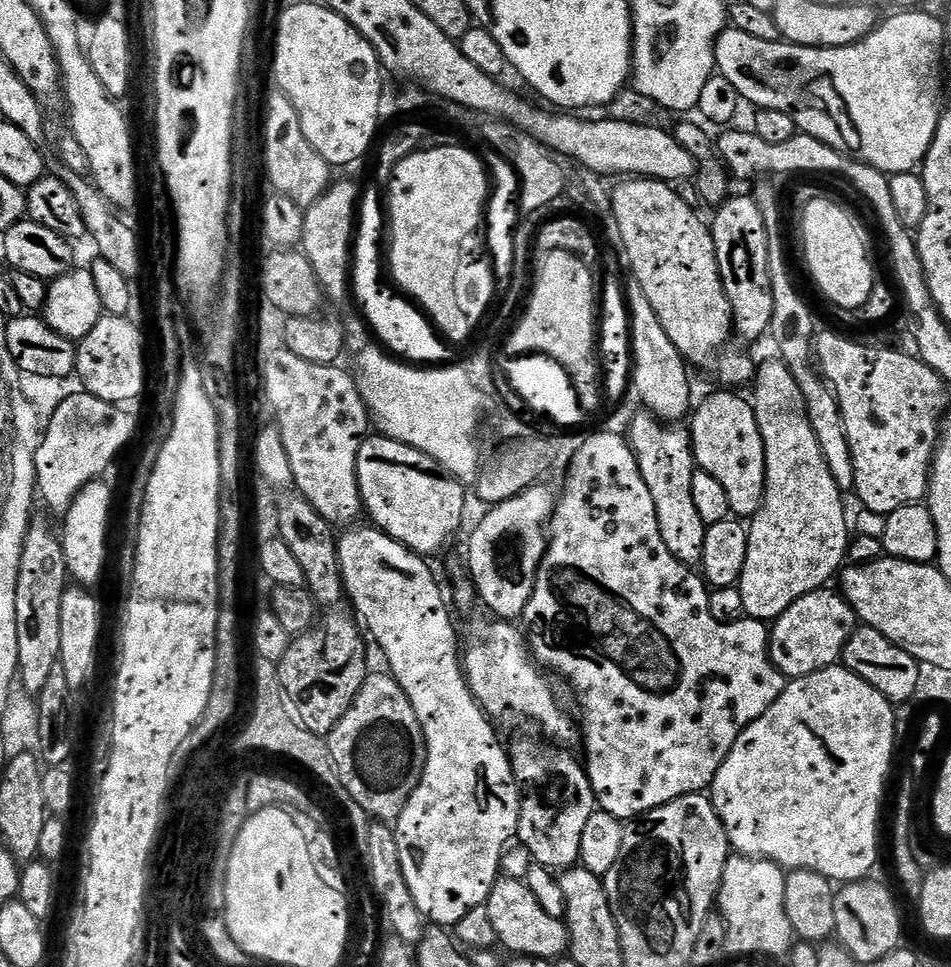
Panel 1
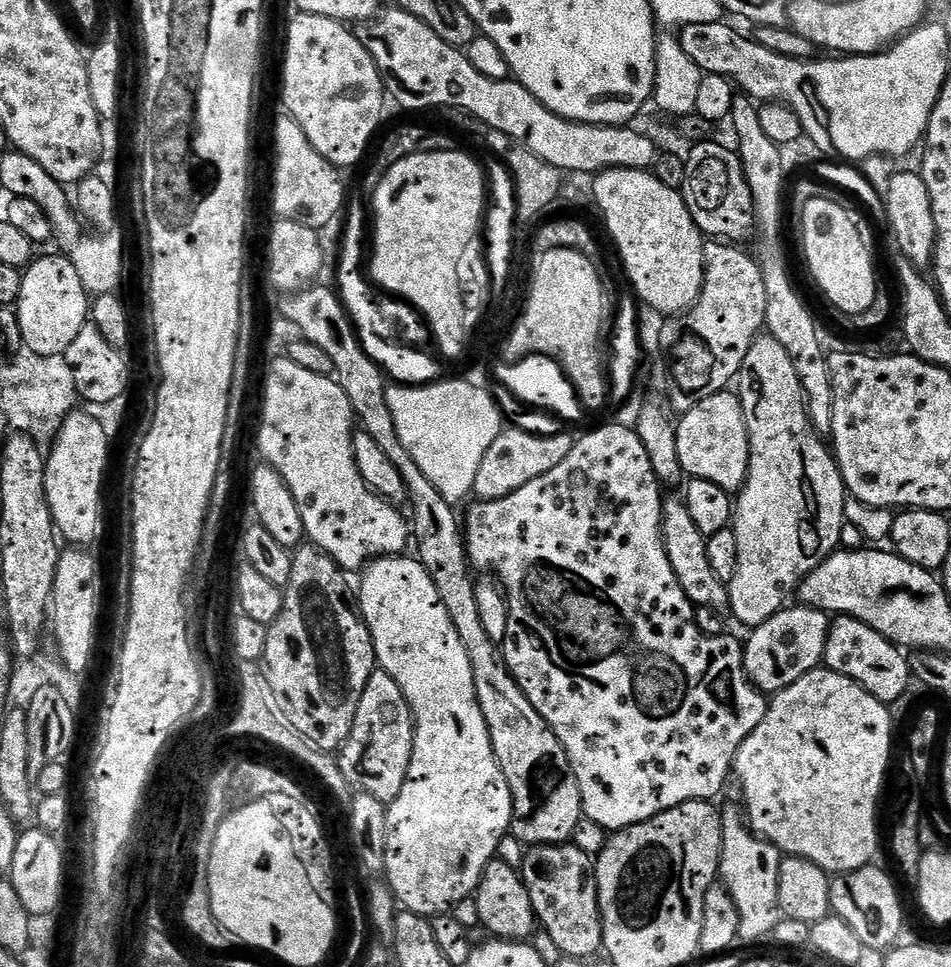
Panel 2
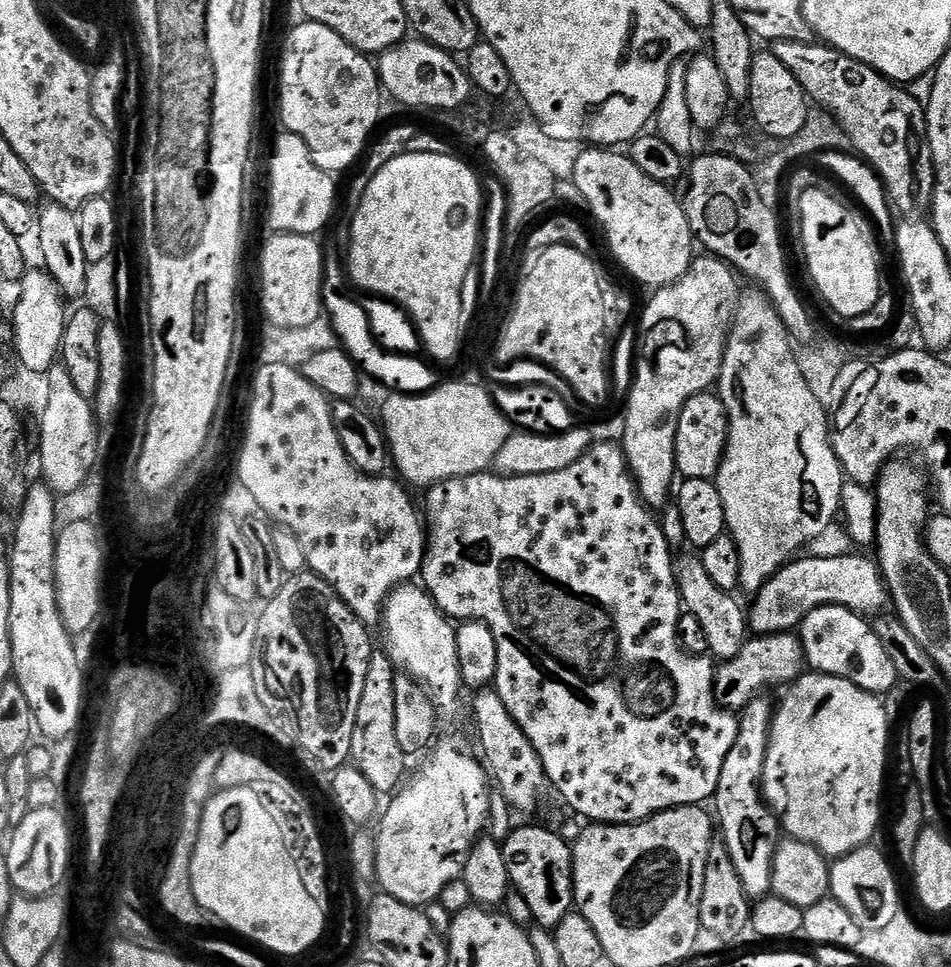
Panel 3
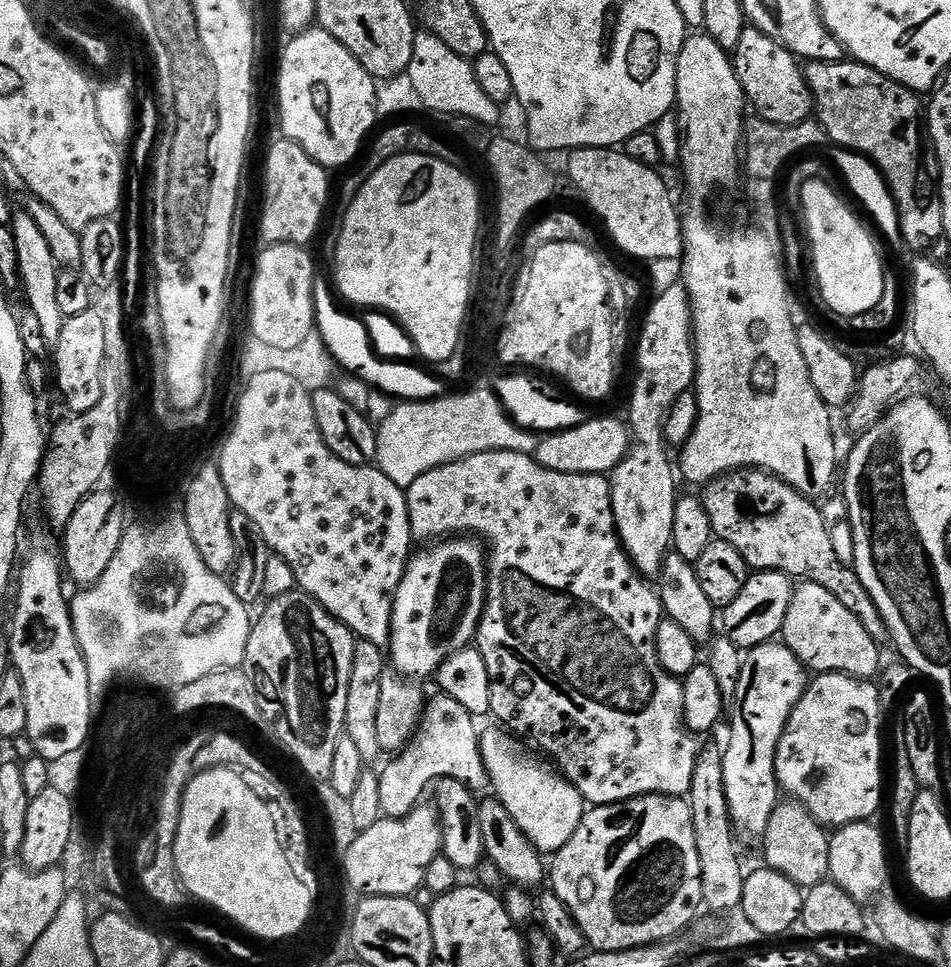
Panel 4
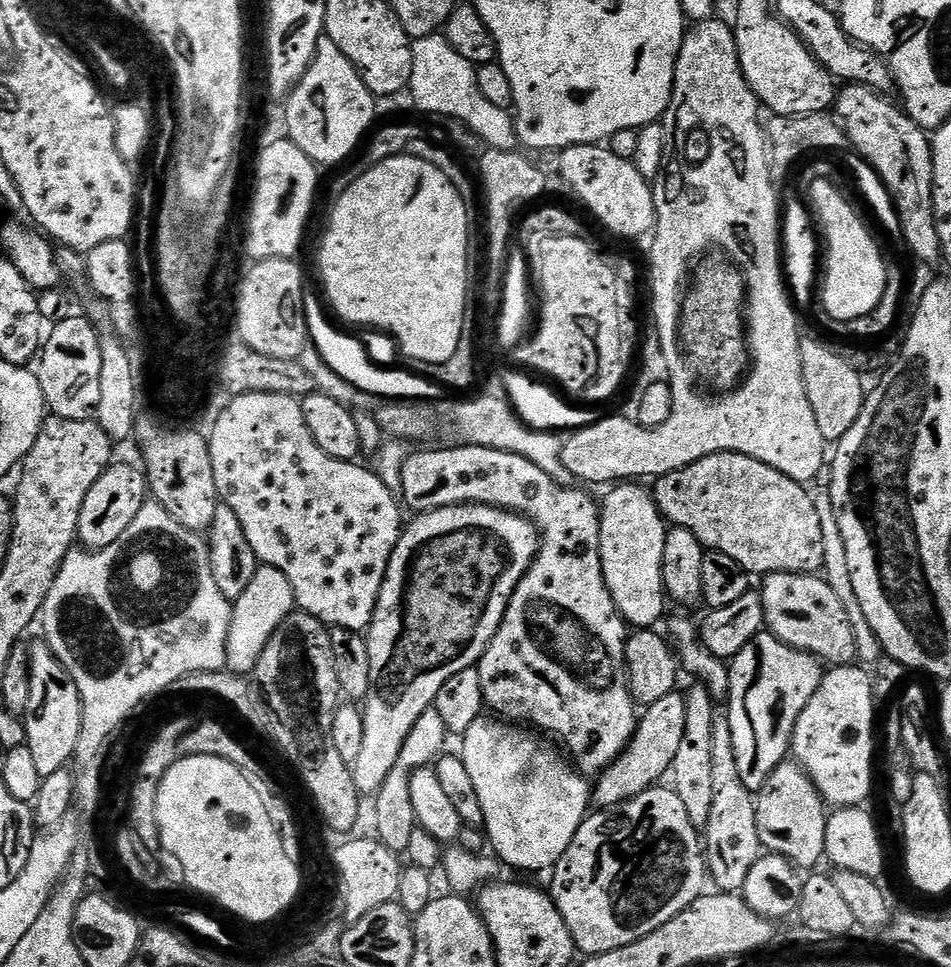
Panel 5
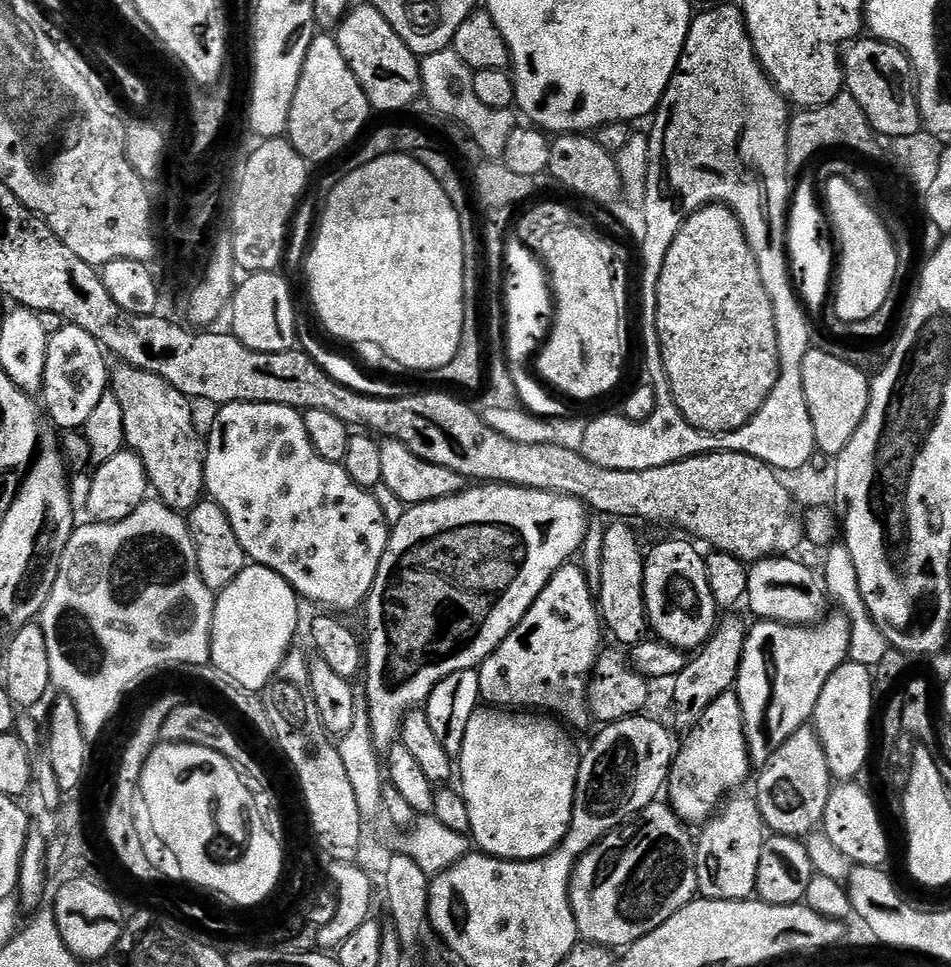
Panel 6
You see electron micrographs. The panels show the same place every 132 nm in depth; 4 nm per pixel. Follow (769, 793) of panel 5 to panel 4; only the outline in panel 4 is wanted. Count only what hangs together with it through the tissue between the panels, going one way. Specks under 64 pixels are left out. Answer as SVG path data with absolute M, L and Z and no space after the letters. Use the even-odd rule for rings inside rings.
M777 803L774 814L770 814L770 826L766 826L766 834L762 841L763 863L778 874L785 875L799 888L807 890L829 879L830 846L828 841L830 836L825 825L819 824L801 804L784 803Z

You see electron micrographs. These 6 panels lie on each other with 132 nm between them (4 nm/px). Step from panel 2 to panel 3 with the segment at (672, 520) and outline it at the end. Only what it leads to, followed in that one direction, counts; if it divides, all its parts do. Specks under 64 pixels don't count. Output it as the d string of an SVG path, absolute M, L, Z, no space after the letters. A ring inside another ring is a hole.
M688 550L685 556L677 555L674 560L676 570L676 585L680 591L683 607L702 625L706 630L706 646L717 661L732 660L742 650L742 646L750 638L750 625L748 612L735 599L733 593L722 590L714 578L710 578L710 570L702 562L702 558L695 551Z

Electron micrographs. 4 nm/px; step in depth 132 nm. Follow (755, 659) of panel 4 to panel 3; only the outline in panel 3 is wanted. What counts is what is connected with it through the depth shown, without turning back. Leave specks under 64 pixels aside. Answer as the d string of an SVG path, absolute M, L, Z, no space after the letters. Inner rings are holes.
M764 698L752 700L739 713L738 738L734 738L730 754L726 754L722 778L718 778L714 797L714 816L718 821L719 835L726 850L730 850L730 858L734 861L738 878L742 878L742 886L749 898L763 898L771 893L772 859L776 853L776 846L782 839L782 829L776 814L768 807L762 795L768 730L772 727L773 715L773 705L768 705Z

